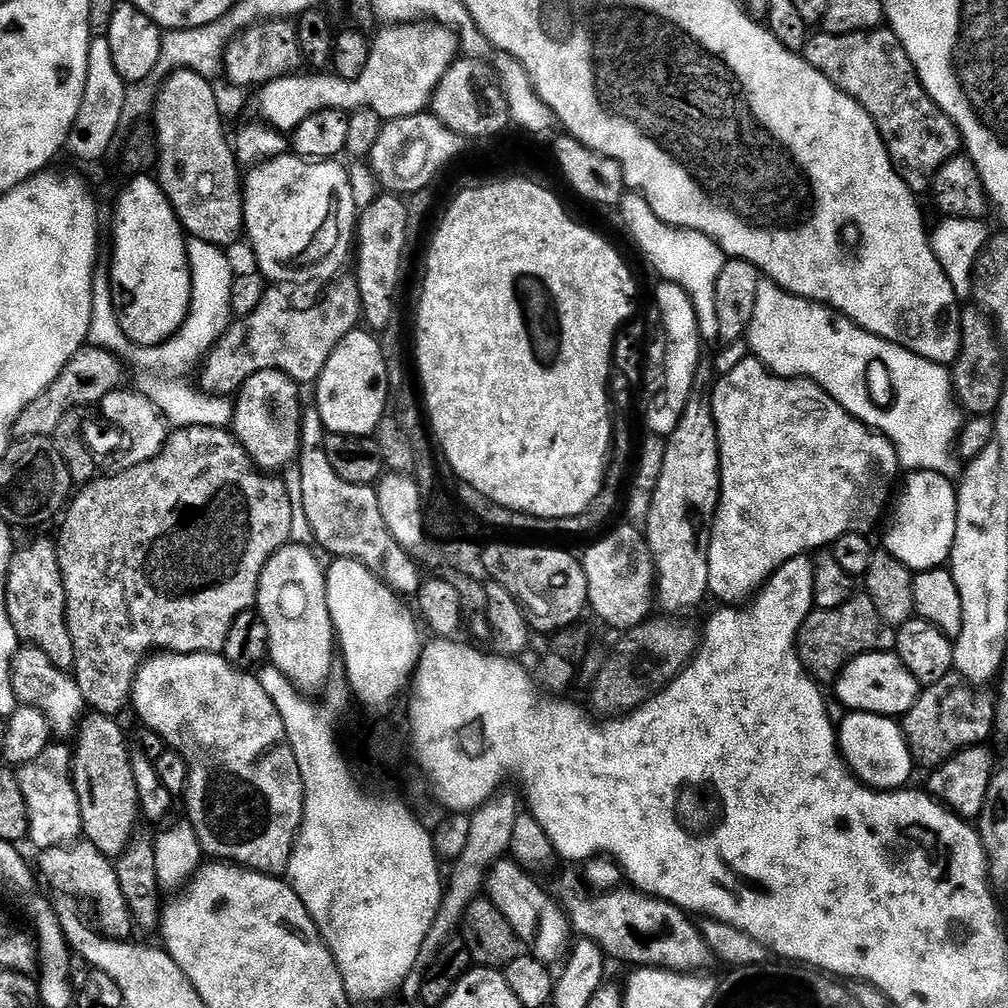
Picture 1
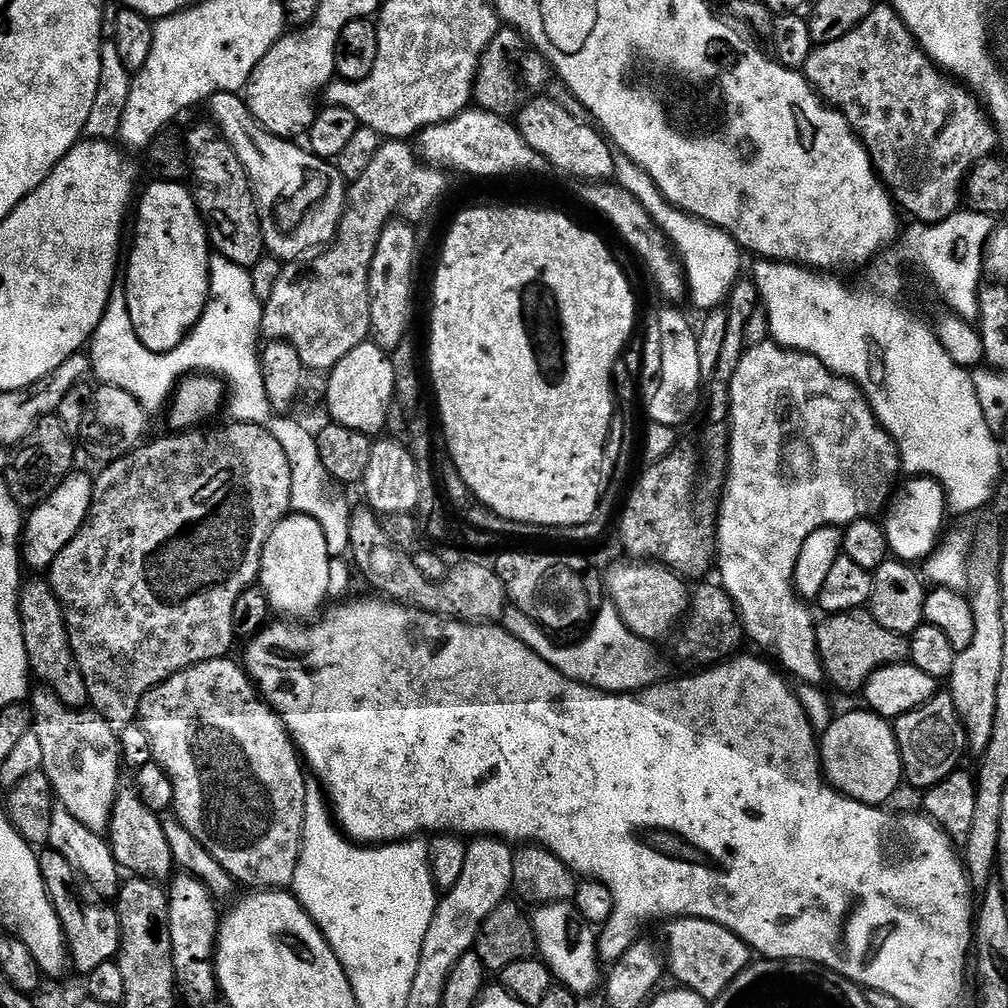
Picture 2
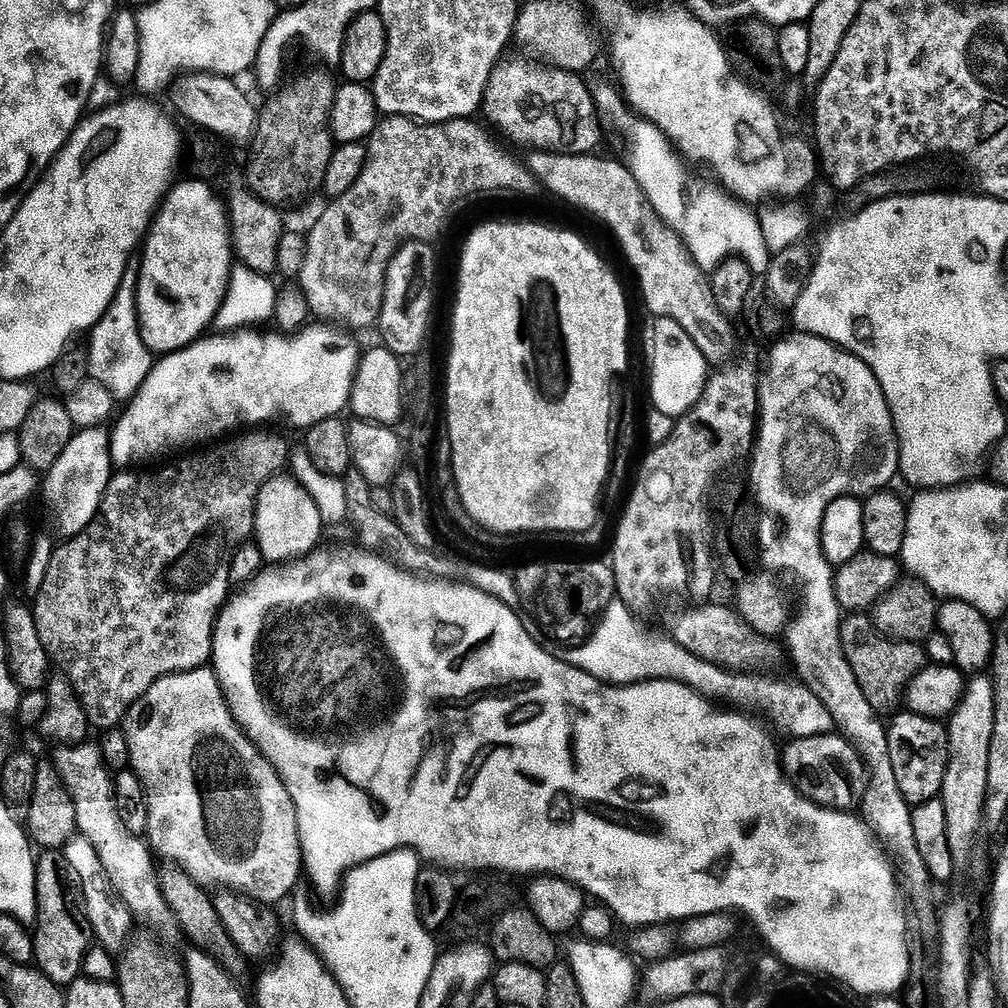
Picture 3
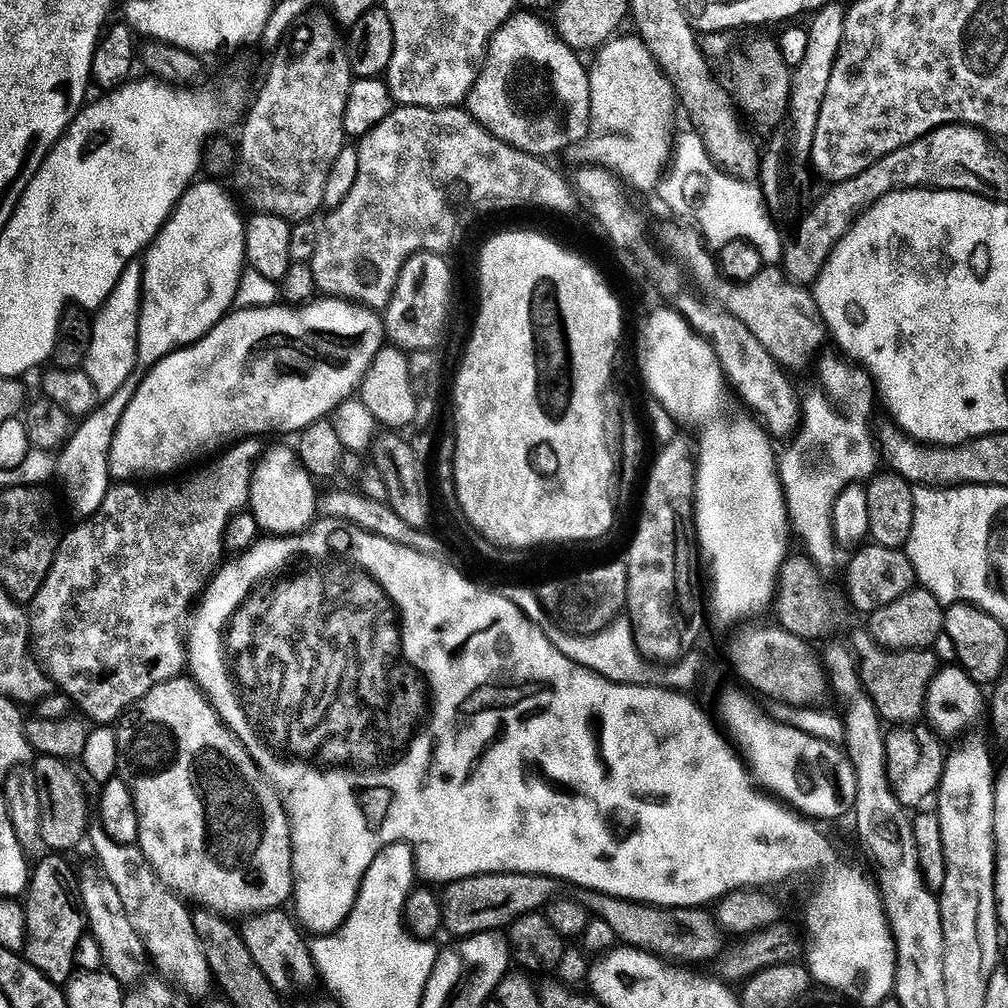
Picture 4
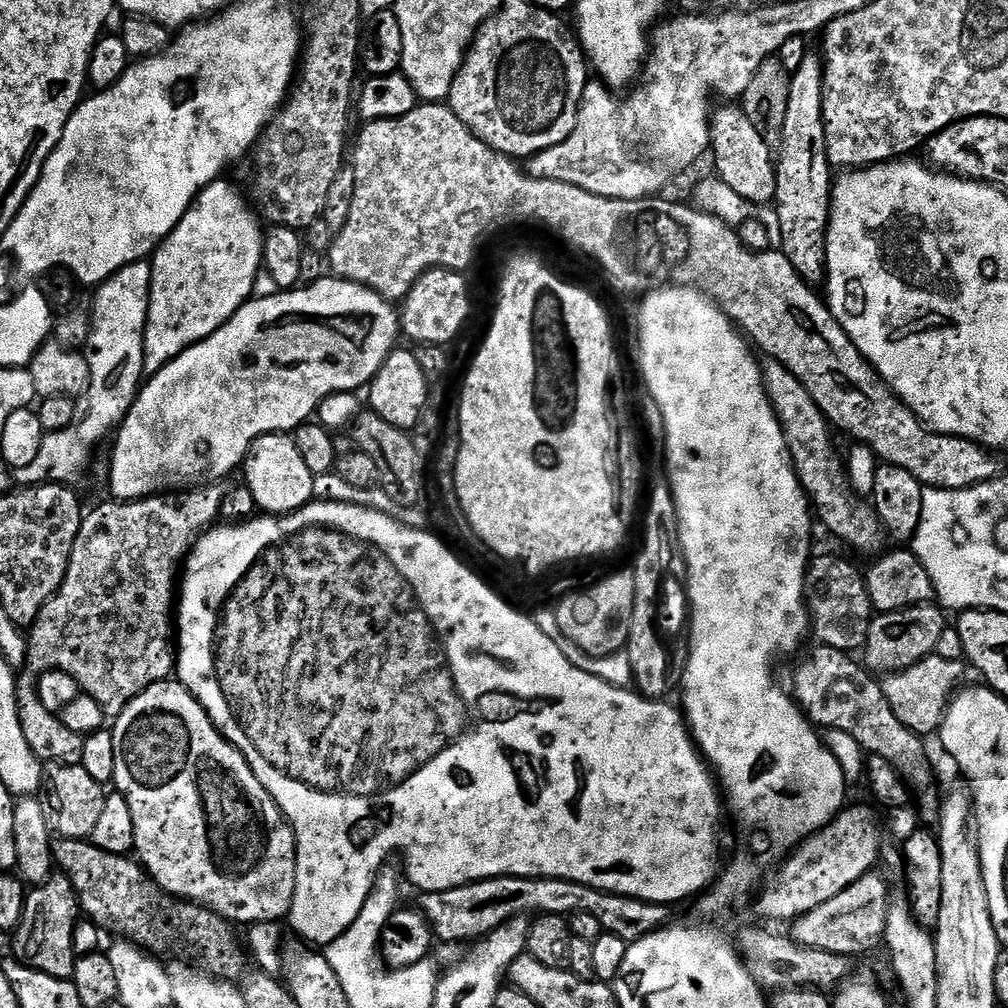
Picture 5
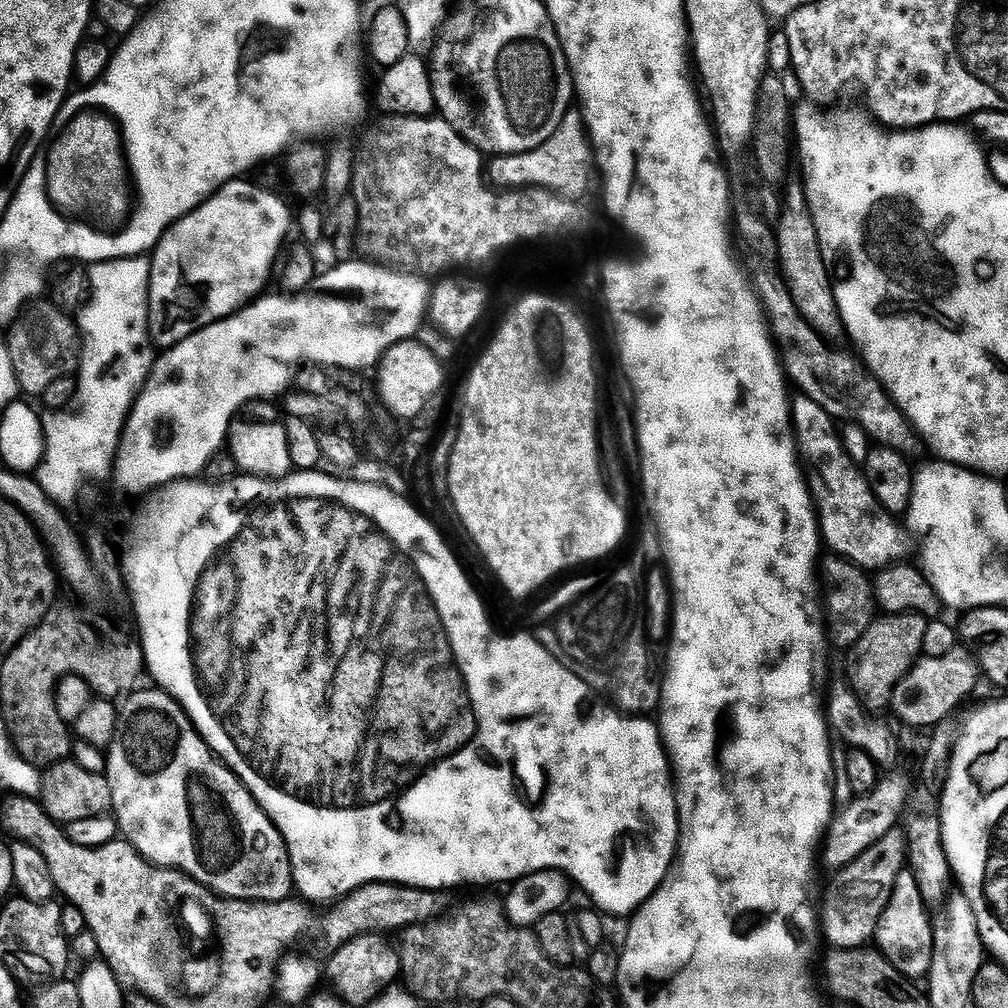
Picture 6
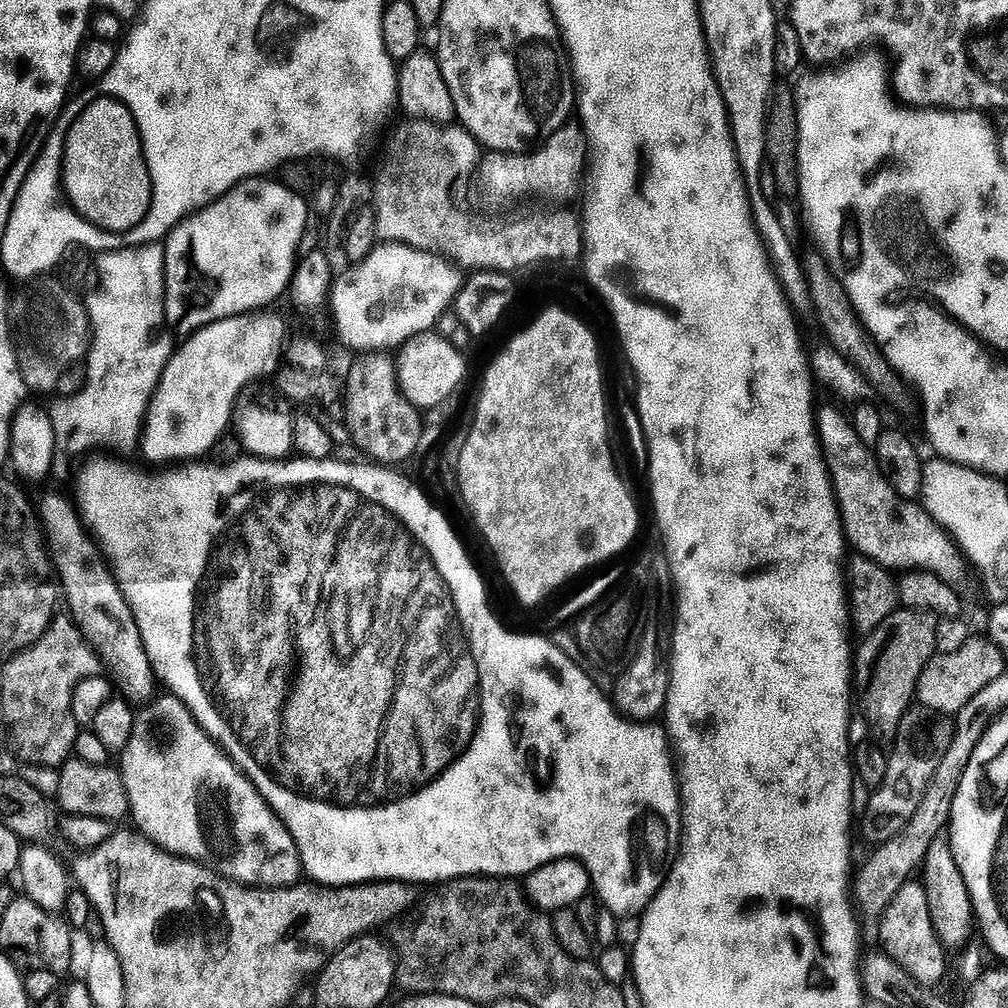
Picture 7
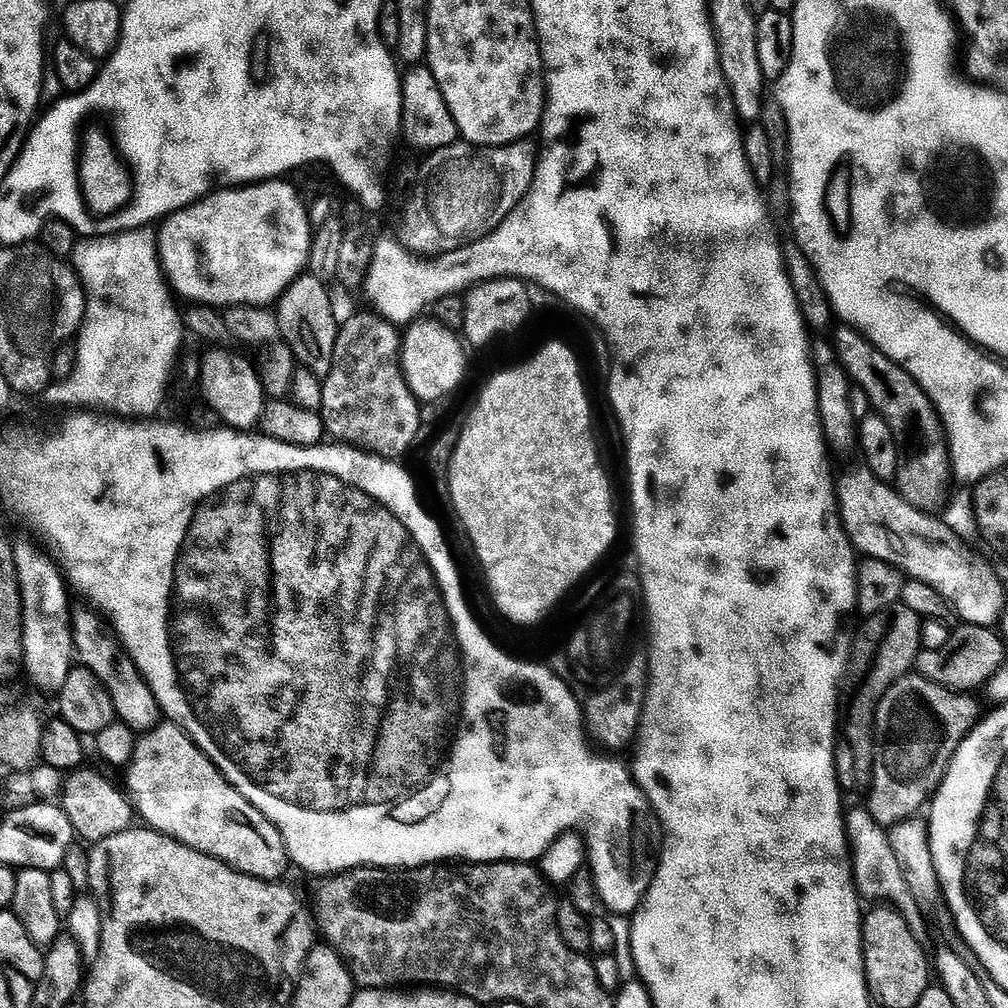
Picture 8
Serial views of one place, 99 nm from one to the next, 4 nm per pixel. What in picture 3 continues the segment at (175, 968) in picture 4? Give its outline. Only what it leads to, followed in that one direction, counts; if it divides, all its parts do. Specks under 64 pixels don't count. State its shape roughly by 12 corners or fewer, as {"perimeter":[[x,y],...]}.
{"perimeter":[[93,742],[52,763],[133,915],[167,904],[149,845],[127,828]]}

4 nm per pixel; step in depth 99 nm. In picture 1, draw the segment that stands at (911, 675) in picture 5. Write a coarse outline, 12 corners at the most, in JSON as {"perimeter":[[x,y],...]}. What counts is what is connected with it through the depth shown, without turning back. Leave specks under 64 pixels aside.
{"perimeter":[[868,595],[809,611],[798,655],[813,677],[895,649]]}

